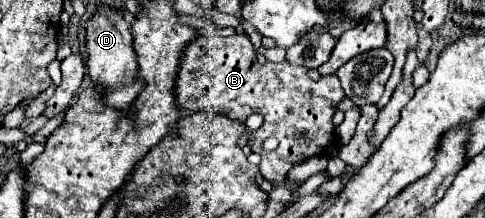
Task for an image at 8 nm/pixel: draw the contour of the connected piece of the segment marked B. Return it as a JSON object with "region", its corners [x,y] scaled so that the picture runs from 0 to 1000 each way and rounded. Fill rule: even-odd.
{"region":[[[429,151],[404,170],[379,234],[363,362],[363,454],[379,500],[437,500],[491,555],[507,555],[522,518],[540,528],[544,564],[520,610],[515,674],[540,720],[532,757],[536,803],[565,849],[577,849],[610,748],[689,693],[693,619],[685,528],[693,482],[709,454],[709,417],[693,344],[643,372],[635,317],[598,298],[594,280],[536,298],[520,197],[503,151],[478,170],[445,170]],[[548,628],[569,628],[577,647],[569,693],[548,702],[540,683]]]}

